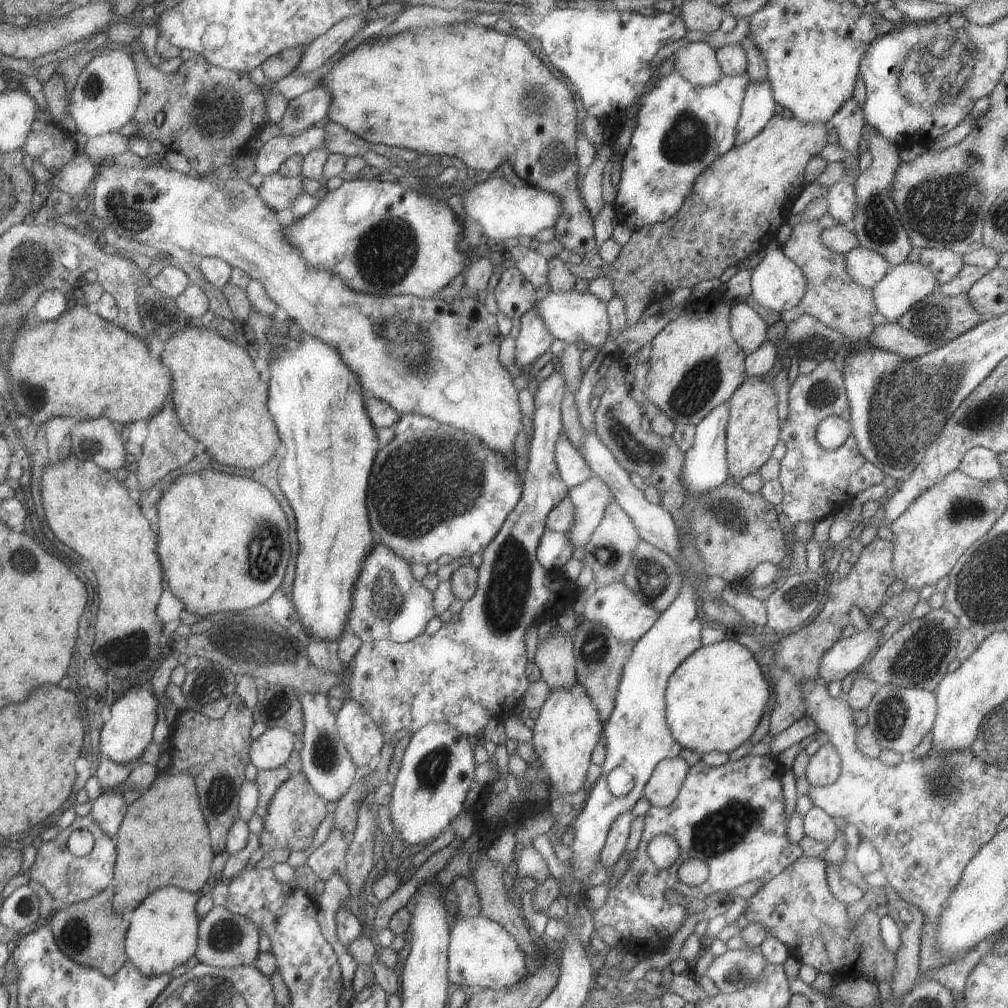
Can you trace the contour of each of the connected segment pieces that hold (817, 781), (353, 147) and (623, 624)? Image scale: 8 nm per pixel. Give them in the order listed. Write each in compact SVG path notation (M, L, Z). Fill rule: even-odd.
M829 742L820 745L809 758L805 776L811 786L825 786L835 782L840 773L840 758Z
M325 121L325 130L328 132L325 150L329 153L339 153L344 157L363 156L370 150L371 144L351 131L345 130L338 124Z
M621 578L613 580L608 585L597 586L595 592L584 601L583 611L578 618L602 624L609 633L620 641L635 642L653 626L658 616L659 613L653 608L650 601L639 598L634 592L627 589Z

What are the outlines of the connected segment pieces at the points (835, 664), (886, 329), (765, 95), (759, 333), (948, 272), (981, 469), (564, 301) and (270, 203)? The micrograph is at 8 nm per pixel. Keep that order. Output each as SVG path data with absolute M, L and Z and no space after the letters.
M867 628L835 641L820 656L819 678L827 683L845 678L867 658L867 654L878 643L881 635L881 632L873 632Z
M896 321L874 326L865 341L872 347L891 351L902 359L912 359L927 354L944 344L939 339L926 339L915 336L908 330L901 328Z
M767 78L765 81L748 83L736 124L735 147L740 147L761 132L769 118L774 115L775 103Z
M737 303L730 308L729 326L733 340L746 355L766 339L768 326L746 303Z
M921 249L918 261L926 266L938 283L949 282L964 265L962 255L949 249Z
M971 447L967 452L964 452L958 469L964 475L980 481L1003 476L1005 471L999 465L998 453L985 447Z
M567 291L545 295L545 298L536 301L535 311L543 319L547 330L554 339L561 339L565 343L577 343L578 340L594 348L601 346L607 336L608 316L606 302L598 299L589 291Z
M279 173L266 174L256 188L261 200L274 212L289 208L293 199L303 193L302 176L282 177Z

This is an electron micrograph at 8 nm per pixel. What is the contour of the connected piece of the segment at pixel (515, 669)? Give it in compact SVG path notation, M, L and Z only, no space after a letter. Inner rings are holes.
M556 367L552 373L547 377L543 378L540 382L536 384L534 389L534 411L532 412L532 433L529 438L530 447L528 449L528 463L526 466L526 471L522 476L522 491L520 494L520 499L517 501L517 504L513 507L513 510L505 517L501 528L497 531L497 534L491 539L491 542L483 549L481 554L482 561L479 567L476 570L477 580L476 580L476 589L473 593L473 596L464 602L462 609L460 611L458 620L456 622L446 622L442 623L441 626L437 629L433 636L429 636L424 632L420 635L417 635L415 638L408 640L404 643L396 643L389 639L379 639L374 640L368 643L362 643L358 648L358 651L354 654L354 657L351 660L351 664L347 667L348 677L345 680L345 684L350 688L348 694L350 699L356 700L360 705L363 711L368 712L373 722L377 725L377 728L380 728L380 731L386 735L392 735L397 730L405 728L407 734L415 732L418 728L421 728L427 723L447 723L450 727L453 727L460 735L466 736L468 740L471 738L471 744L474 746L475 740L473 740L473 735L477 732L484 732L488 727L489 718L493 717L497 720L498 723L503 723L507 716L513 713L517 713L519 705L521 703L521 698L527 685L529 684L526 674L525 667L529 660L526 653L526 646L524 641L524 634L527 630L527 627L535 621L537 615L543 611L549 610L551 606L565 606L567 600L576 600L578 598L575 595L577 587L573 582L567 580L559 572L548 571L544 569L537 560L536 557L536 548L543 534L545 528L545 521L547 513L556 505L559 504L559 501L565 496L568 496L568 486L563 482L563 479L558 473L558 468L556 467L556 462L554 459L554 444L559 432L563 430L562 422L560 419L560 402L562 401L563 395L566 391L566 382L564 381L564 376L562 372Z

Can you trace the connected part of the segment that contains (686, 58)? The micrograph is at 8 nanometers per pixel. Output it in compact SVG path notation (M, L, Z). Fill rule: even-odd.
M703 41L687 43L681 50L673 53L675 54L673 71L677 71L693 86L714 85L722 77L715 51Z

